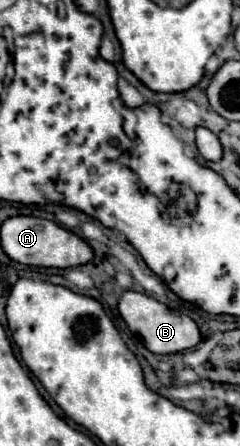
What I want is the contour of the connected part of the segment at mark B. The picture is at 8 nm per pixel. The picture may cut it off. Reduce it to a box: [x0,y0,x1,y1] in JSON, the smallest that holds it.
[117,290,201,354]

